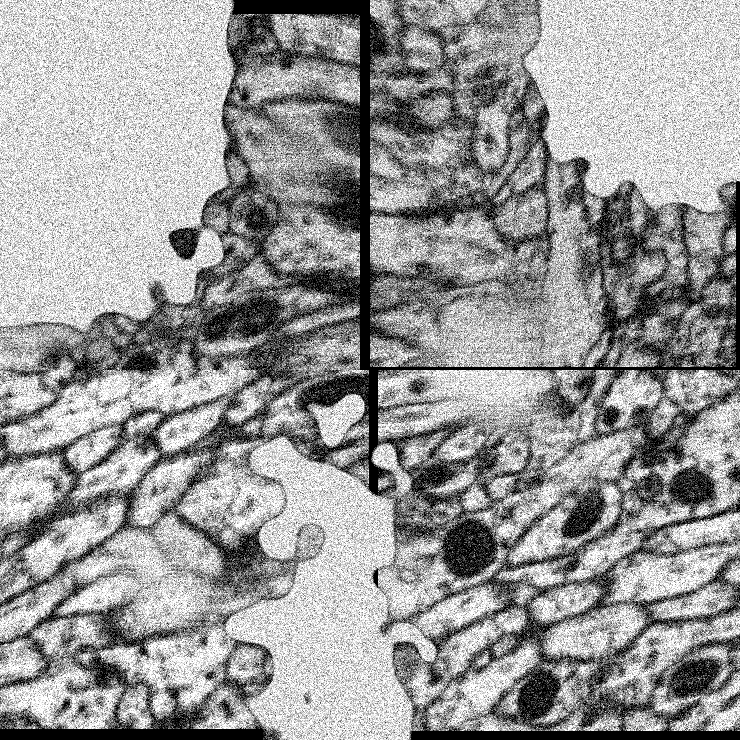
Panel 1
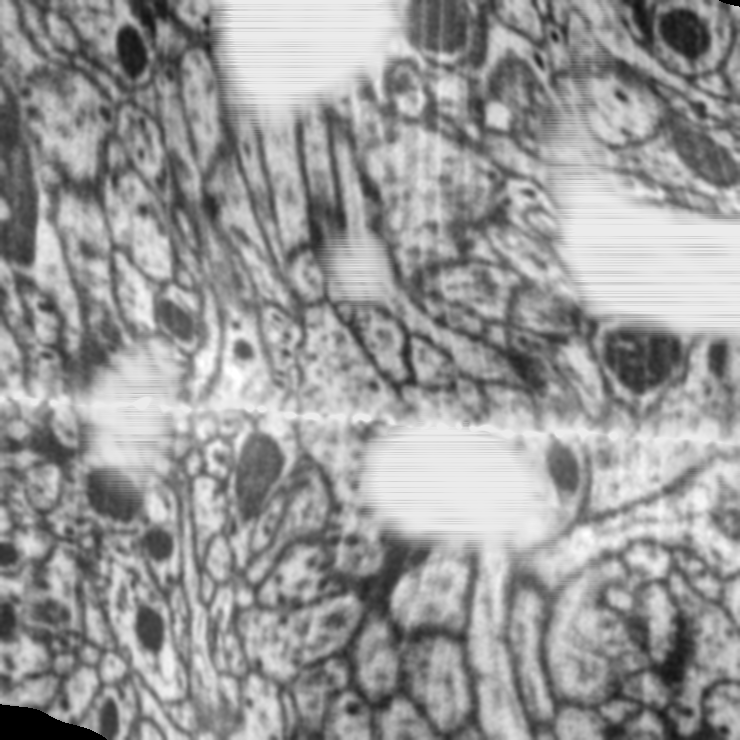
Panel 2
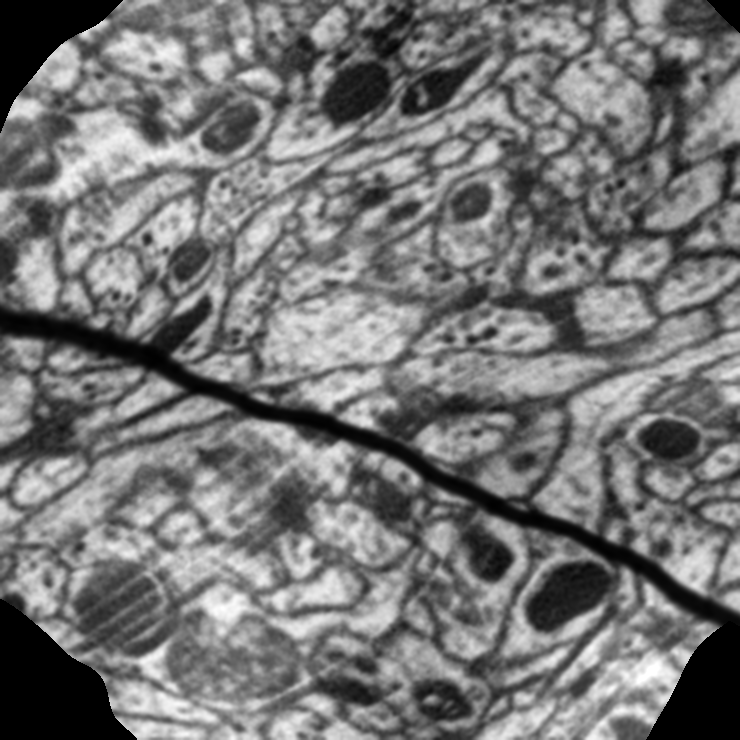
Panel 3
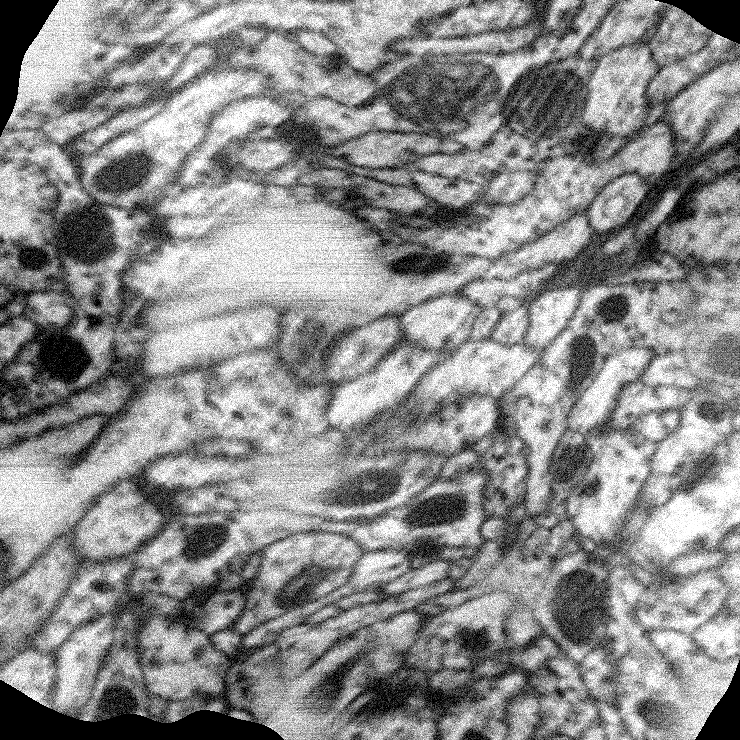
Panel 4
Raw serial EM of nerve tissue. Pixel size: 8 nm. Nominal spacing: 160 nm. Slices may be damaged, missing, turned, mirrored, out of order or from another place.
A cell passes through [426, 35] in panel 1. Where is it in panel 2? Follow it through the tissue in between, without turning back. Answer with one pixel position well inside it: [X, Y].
[430, 367]

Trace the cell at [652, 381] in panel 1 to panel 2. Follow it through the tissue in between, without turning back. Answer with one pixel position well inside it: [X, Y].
[116, 28]

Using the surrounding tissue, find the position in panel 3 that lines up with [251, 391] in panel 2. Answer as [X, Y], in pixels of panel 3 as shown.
[253, 278]

